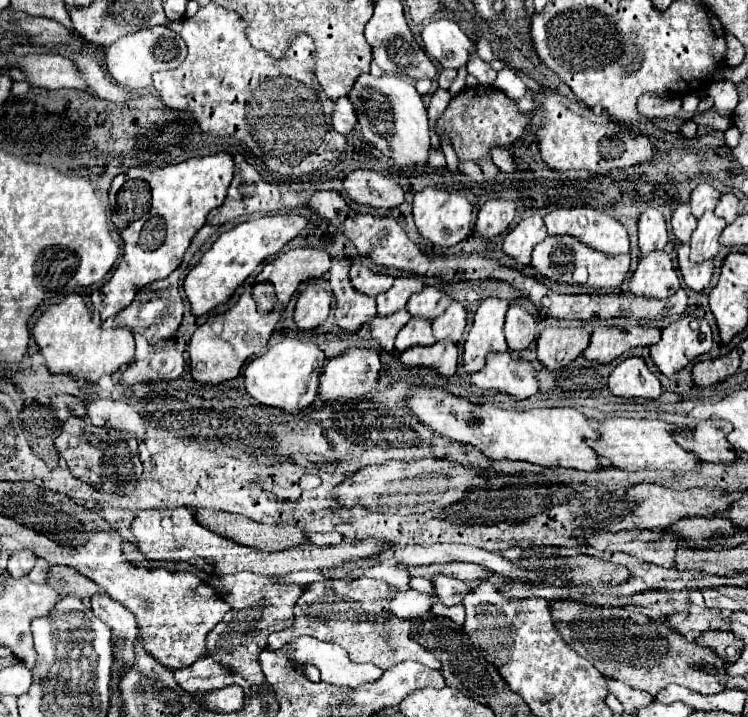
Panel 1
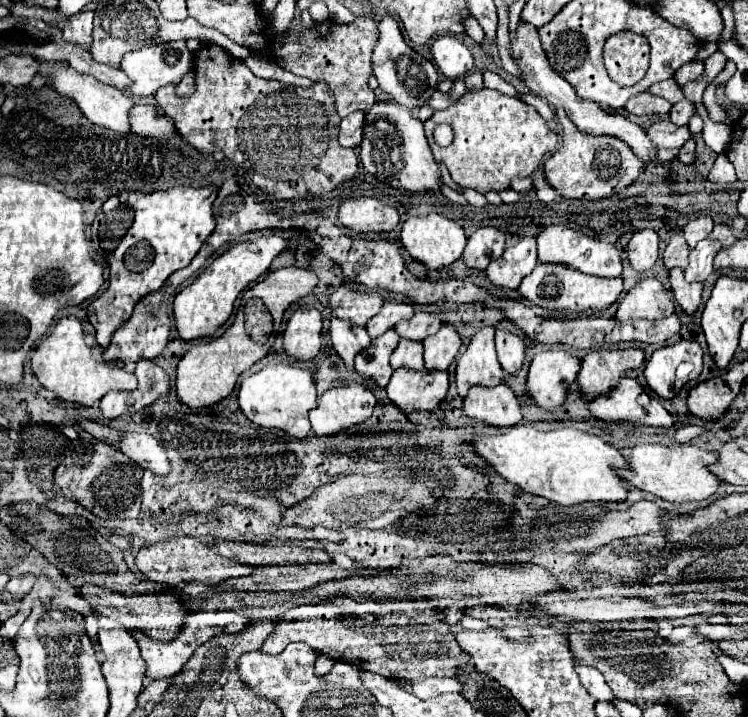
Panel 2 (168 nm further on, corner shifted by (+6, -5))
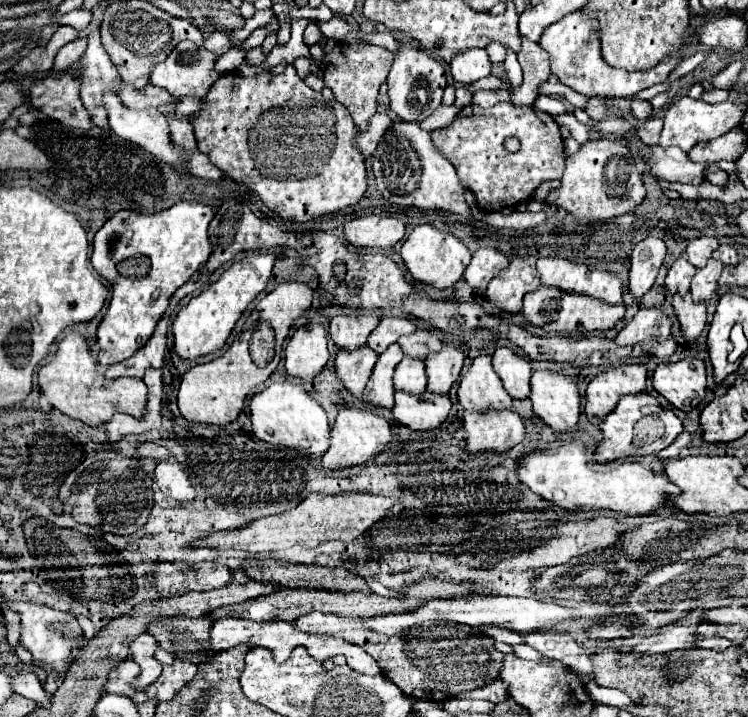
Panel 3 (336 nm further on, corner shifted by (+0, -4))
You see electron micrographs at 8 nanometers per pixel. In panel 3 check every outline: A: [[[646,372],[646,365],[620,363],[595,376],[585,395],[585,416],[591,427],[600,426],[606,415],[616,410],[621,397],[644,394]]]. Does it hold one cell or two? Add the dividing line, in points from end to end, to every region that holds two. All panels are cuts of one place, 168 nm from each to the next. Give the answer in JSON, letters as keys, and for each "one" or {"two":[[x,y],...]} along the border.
{"A":"one"}

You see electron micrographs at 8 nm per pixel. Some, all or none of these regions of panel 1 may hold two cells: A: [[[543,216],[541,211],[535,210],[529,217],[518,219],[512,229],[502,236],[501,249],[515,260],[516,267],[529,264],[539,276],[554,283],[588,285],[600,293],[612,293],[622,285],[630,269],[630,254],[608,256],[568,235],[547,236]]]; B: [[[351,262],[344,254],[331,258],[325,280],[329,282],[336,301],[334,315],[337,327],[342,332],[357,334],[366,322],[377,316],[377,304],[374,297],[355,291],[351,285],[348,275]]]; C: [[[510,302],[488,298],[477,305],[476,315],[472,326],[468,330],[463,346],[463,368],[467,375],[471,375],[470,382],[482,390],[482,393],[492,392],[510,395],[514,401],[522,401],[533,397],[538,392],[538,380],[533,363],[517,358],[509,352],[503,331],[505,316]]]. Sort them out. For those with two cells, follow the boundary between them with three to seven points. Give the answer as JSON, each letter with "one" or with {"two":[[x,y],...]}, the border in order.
{"A":{"two":[[546,235],[532,250],[530,263]]},"B":"one","C":{"two":[[508,352],[491,353],[485,359],[482,368],[471,375]]}}

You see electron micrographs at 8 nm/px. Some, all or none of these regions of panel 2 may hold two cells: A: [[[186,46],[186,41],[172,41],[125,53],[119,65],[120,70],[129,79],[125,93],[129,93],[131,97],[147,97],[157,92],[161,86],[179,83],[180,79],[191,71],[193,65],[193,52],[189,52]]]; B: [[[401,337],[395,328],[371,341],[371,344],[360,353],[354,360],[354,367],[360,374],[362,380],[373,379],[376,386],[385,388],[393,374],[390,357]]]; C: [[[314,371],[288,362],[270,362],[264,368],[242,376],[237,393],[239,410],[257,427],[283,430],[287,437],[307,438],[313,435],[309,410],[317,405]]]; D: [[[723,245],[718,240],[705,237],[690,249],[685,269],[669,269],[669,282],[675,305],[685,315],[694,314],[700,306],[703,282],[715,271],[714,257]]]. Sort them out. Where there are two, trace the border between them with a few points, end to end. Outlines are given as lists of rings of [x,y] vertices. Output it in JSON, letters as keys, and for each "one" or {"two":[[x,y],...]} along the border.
{"A":"one","B":"one","C":"one","D":{"two":[[683,269],[684,277],[688,281],[696,280],[702,283]]}}

